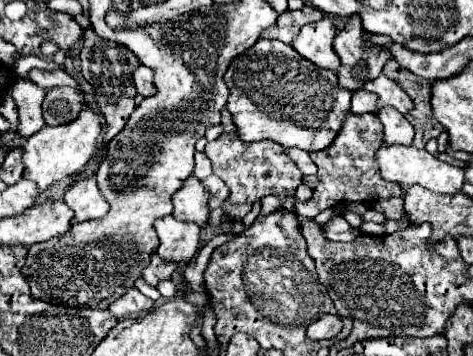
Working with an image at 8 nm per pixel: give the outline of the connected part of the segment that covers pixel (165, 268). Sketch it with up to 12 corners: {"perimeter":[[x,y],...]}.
{"perimeter":[[157,253],[143,271],[147,285],[171,279],[175,263],[159,263]]}

